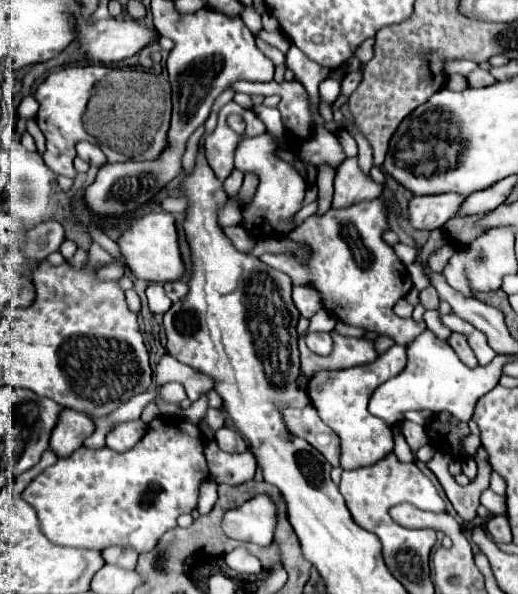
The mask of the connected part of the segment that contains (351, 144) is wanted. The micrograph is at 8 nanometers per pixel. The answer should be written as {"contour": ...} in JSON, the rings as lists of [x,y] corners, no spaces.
{"contour":[[[341,129],[341,131],[337,133],[337,137],[339,137],[339,143],[343,145],[345,155],[347,155],[347,157],[355,157],[355,155],[357,155],[357,143],[355,143],[355,139],[353,139],[345,129]]]}

